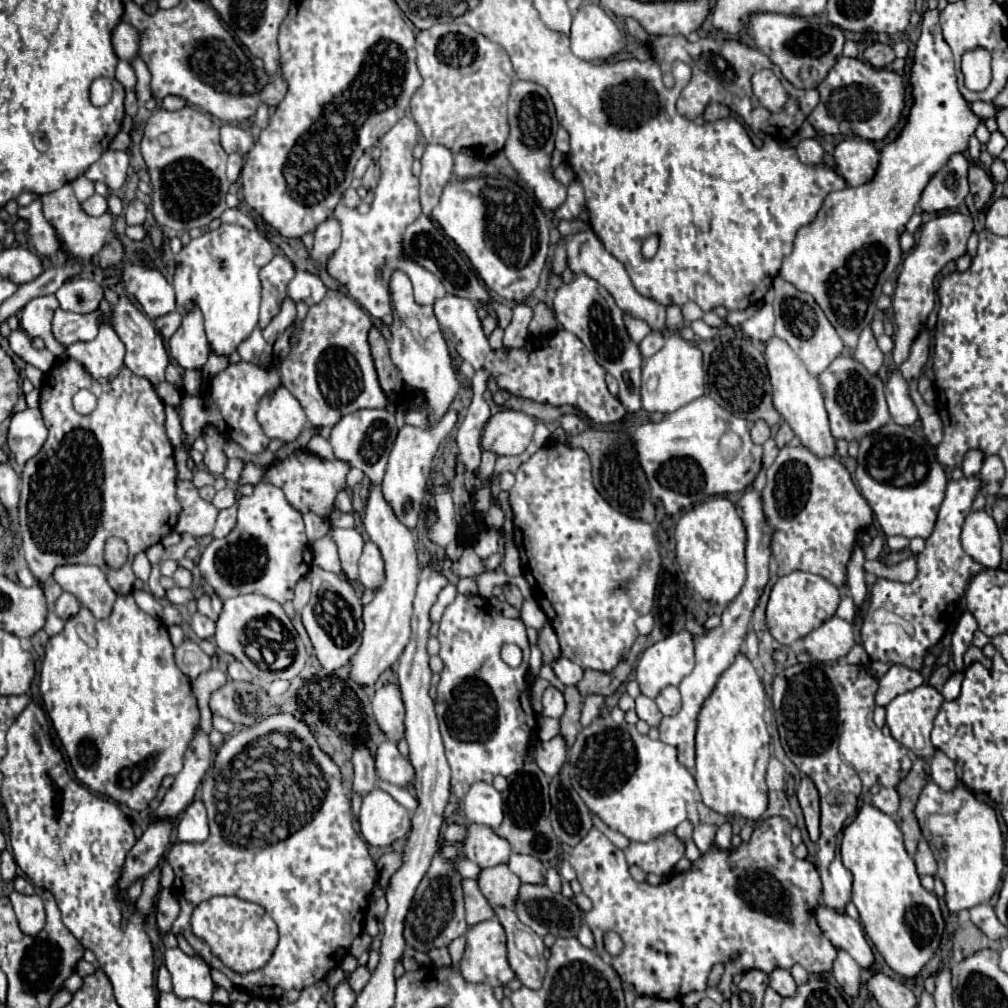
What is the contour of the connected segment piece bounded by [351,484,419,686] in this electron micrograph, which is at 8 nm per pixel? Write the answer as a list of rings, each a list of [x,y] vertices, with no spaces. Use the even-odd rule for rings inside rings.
[[[379,484],[369,486],[363,524],[371,542],[377,544],[385,560],[385,582],[381,584],[381,588],[375,590],[373,602],[363,608],[363,622],[365,622],[363,644],[357,650],[357,654],[351,658],[351,678],[365,686],[365,684],[375,684],[377,678],[399,660],[399,654],[409,642],[411,634],[409,620],[413,612],[413,596],[419,578],[419,564],[415,554],[413,532],[407,526],[403,526],[403,522],[399,522],[397,514],[391,510],[391,504],[383,498]]]

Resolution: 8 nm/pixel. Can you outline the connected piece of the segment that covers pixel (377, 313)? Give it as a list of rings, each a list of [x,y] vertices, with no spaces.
[[[411,116],[401,118],[379,140],[381,158],[377,162],[381,168],[381,178],[377,188],[373,190],[371,210],[367,214],[359,214],[355,208],[347,208],[345,204],[339,204],[331,214],[331,218],[335,218],[341,224],[343,240],[339,250],[329,258],[327,272],[347,288],[347,294],[353,300],[357,300],[361,308],[369,312],[369,316],[381,320],[385,326],[391,326],[391,318],[393,318],[391,294],[387,282],[395,270],[403,270],[411,278],[417,304],[433,304],[437,298],[445,296],[443,284],[439,282],[439,278],[435,278],[435,274],[427,272],[415,262],[401,260],[403,230],[421,214],[419,180],[411,174],[413,150],[417,142],[419,142],[419,128],[415,126],[415,120]]]

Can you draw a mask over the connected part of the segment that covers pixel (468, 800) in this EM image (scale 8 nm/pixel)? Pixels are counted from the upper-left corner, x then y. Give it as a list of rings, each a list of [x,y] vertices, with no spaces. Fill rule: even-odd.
[[[475,782],[467,796],[463,798],[463,812],[469,822],[487,824],[491,828],[499,828],[503,822],[503,800],[493,784]]]

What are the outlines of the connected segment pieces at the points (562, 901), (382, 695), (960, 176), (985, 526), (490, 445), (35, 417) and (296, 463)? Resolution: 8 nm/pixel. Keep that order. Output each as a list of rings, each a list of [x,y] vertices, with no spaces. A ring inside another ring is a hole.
[[[521,884],[513,910],[515,910],[517,918],[541,938],[545,934],[553,934],[555,938],[575,938],[583,924],[581,908],[571,898],[565,898],[561,892],[551,892],[545,884],[539,884],[539,886]]]
[[[387,684],[383,688],[379,688],[375,692],[373,698],[373,714],[377,724],[381,726],[381,730],[387,734],[389,740],[397,742],[399,738],[403,738],[403,700],[399,694],[399,688],[395,684]]]
[[[963,154],[951,156],[947,166],[939,170],[923,190],[921,202],[919,202],[921,210],[935,214],[935,212],[957,208],[969,194],[967,168],[969,168],[969,162],[965,160]]]
[[[977,510],[965,518],[961,532],[963,550],[985,568],[997,568],[1001,562],[1001,538],[995,520],[985,512]]]
[[[501,410],[489,418],[483,430],[483,448],[497,456],[521,454],[533,438],[535,420],[517,410]]]
[[[27,408],[11,416],[7,442],[19,466],[23,466],[29,458],[33,458],[41,450],[45,440],[47,428],[43,424],[39,408]]]
[[[295,452],[287,456],[283,462],[277,462],[265,470],[265,480],[277,488],[281,488],[289,500],[289,504],[299,510],[307,512],[313,510],[315,514],[329,518],[333,510],[335,496],[341,488],[345,488],[345,474],[349,470],[347,462],[341,460],[323,460],[309,452]]]

